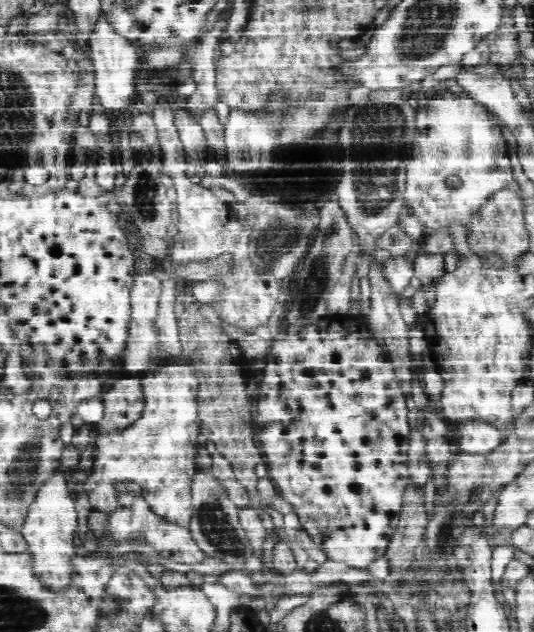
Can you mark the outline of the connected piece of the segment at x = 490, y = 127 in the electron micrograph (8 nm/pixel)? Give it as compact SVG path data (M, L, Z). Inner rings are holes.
M443 87L440 92L429 97L426 106L419 109L417 114L418 116L415 116L416 126L420 134L414 140L414 158L408 166L405 204L413 208L413 214L427 226L424 235L430 234L432 228L448 227L451 221L460 225L466 224L471 212L476 207L482 206L482 202L494 190L500 190L506 186L518 186L512 177L510 158L506 154L506 141L500 133L500 127L496 126L494 122L490 122L488 111L481 103L469 98L460 98ZM452 174L461 178L459 187L453 189L445 183L445 179Z

